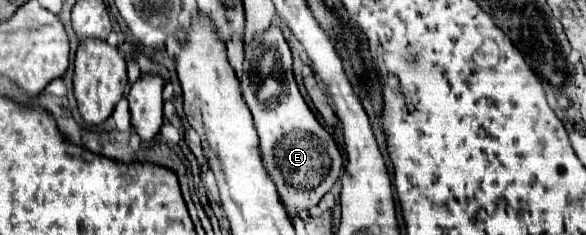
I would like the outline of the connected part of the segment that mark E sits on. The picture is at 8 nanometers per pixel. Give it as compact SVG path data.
M271 27L261 39L253 39L245 49L245 69L241 75L241 91L253 113L259 133L265 167L277 185L279 197L293 213L305 217L309 207L335 185L343 159L331 135L319 125L307 103L303 101L293 79L291 49L279 27Z

